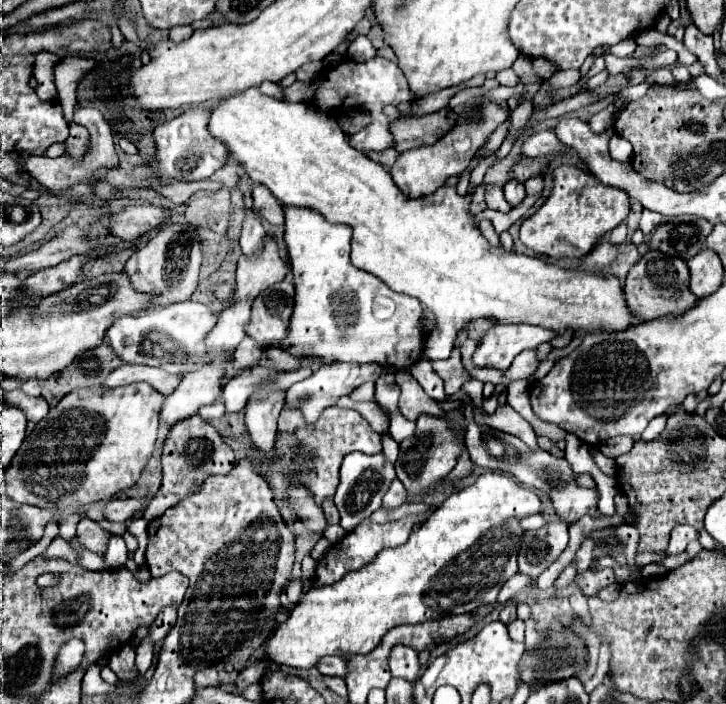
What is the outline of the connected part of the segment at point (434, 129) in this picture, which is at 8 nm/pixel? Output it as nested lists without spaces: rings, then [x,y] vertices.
[[[441,108],[433,114],[403,116],[391,122],[391,132],[395,136],[395,150],[405,152],[409,148],[435,144],[457,126],[457,118],[459,116],[451,108]]]

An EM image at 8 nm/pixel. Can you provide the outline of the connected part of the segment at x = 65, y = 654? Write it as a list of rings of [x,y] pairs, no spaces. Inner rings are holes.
[[[69,640],[61,652],[59,652],[59,658],[57,658],[57,676],[63,676],[63,674],[69,674],[73,670],[77,670],[81,658],[83,658],[83,642],[81,640]]]

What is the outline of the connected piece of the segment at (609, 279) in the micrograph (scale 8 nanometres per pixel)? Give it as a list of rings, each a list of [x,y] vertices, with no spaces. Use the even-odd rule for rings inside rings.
[[[249,88],[241,94],[233,94],[229,98],[221,98],[213,108],[211,108],[211,116],[209,116],[209,134],[213,134],[213,138],[217,138],[219,142],[223,142],[229,150],[229,158],[237,160],[245,174],[257,182],[257,184],[263,184],[267,186],[277,200],[281,200],[285,206],[305,206],[305,208],[313,208],[321,214],[325,214],[325,218],[329,222],[343,222],[343,224],[349,224],[353,228],[353,246],[351,246],[351,262],[353,266],[361,268],[361,270],[367,270],[371,274],[375,274],[377,278],[381,278],[383,282],[387,282],[395,292],[401,292],[401,294],[407,294],[407,296],[413,296],[417,298],[425,308],[429,308],[433,314],[435,314],[435,320],[437,320],[437,326],[435,330],[429,334],[427,342],[425,342],[425,356],[429,360],[441,360],[441,358],[449,358],[451,350],[453,350],[453,344],[455,344],[455,338],[457,338],[457,332],[467,326],[471,320],[477,320],[477,318],[493,318],[501,324],[507,324],[507,322],[529,322],[529,324],[539,324],[543,328],[551,328],[555,330],[557,334],[563,334],[567,328],[571,330],[585,330],[585,332],[593,332],[593,330],[599,330],[599,328],[605,328],[605,330],[625,330],[629,328],[635,320],[633,316],[629,314],[627,306],[625,306],[625,298],[623,298],[623,290],[619,286],[619,280],[611,274],[581,274],[581,272],[571,272],[571,270],[563,270],[563,268],[557,268],[557,266],[551,266],[543,260],[537,260],[537,258],[531,258],[531,256],[525,256],[525,254],[517,254],[517,252],[505,252],[501,246],[499,248],[489,248],[487,240],[481,236],[479,228],[471,222],[471,216],[469,216],[469,202],[471,202],[471,196],[465,198],[465,196],[459,196],[455,192],[455,188],[451,186],[441,186],[435,194],[431,196],[425,196],[425,198],[407,198],[393,182],[391,182],[391,174],[385,170],[383,164],[371,160],[367,154],[355,150],[349,140],[345,140],[345,132],[341,130],[341,126],[337,124],[335,118],[331,118],[329,114],[323,114],[319,112],[315,106],[311,104],[293,104],[293,102],[285,102],[285,100],[277,100],[277,98],[271,98],[271,96],[265,96],[259,92],[259,88]]]

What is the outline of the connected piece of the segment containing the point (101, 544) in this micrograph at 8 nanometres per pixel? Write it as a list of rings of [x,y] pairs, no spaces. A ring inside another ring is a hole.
[[[81,518],[77,524],[77,538],[95,554],[105,554],[109,546],[111,532],[103,530],[95,520]]]

